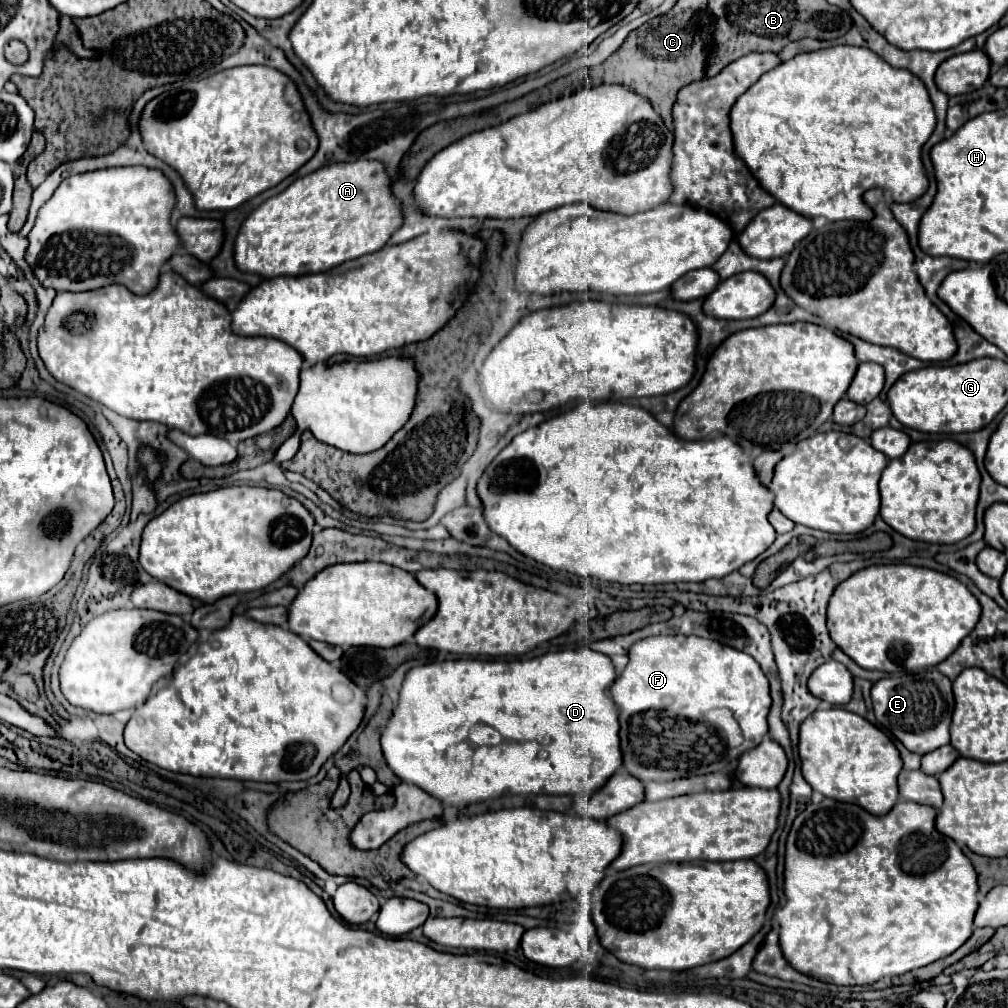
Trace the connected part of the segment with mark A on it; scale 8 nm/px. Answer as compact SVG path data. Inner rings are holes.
M357 159L355 163L331 163L329 167L319 167L319 171L313 171L305 177L299 177L295 183L291 183L283 193L267 199L261 207L257 207L241 225L241 231L239 231L239 237L235 241L235 261L237 261L237 267L241 271L249 271L249 273L259 273L259 275L265 275L265 277L279 277L279 275L303 275L303 273L321 273L321 271L327 271L335 265L341 265L349 259L357 259L361 255L367 255L367 253L373 253L373 251L379 251L381 247L387 245L387 241L391 239L391 235L403 225L403 211L401 211L401 203L395 195L391 195L391 179L387 175L387 169L383 167L383 163L379 161L373 161L373 159Z

